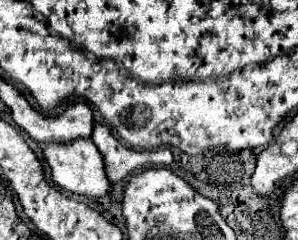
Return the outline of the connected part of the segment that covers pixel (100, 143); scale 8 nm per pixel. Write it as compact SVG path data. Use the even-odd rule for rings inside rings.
M95 124L91 140L103 154L105 170L107 170L107 176L111 182L121 182L131 172L145 168L145 166L169 166L173 162L169 148L159 148L159 150L127 148L103 124Z

